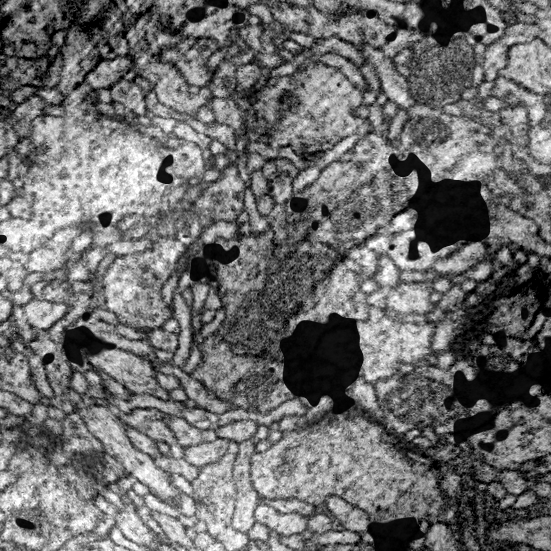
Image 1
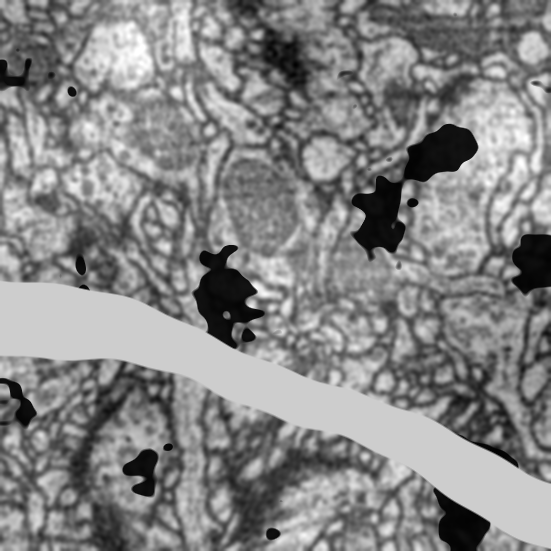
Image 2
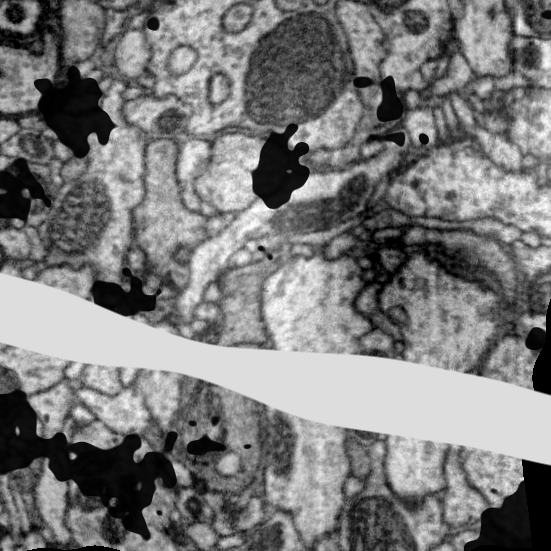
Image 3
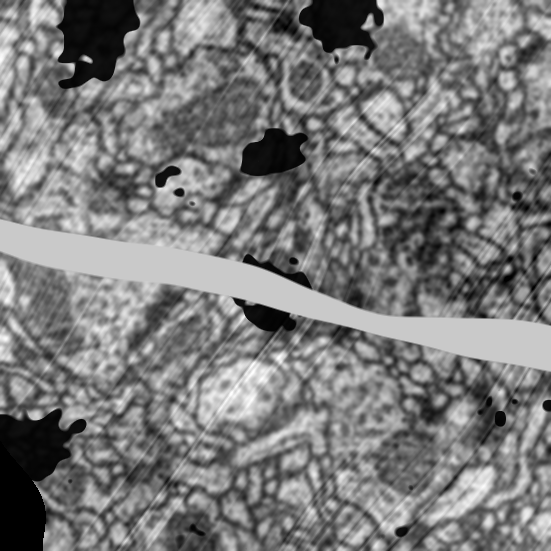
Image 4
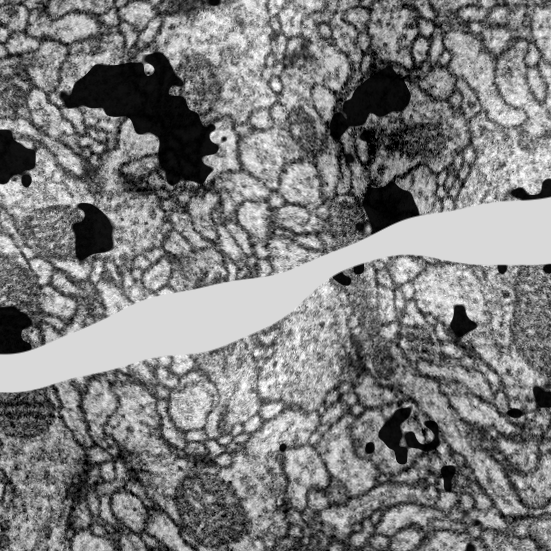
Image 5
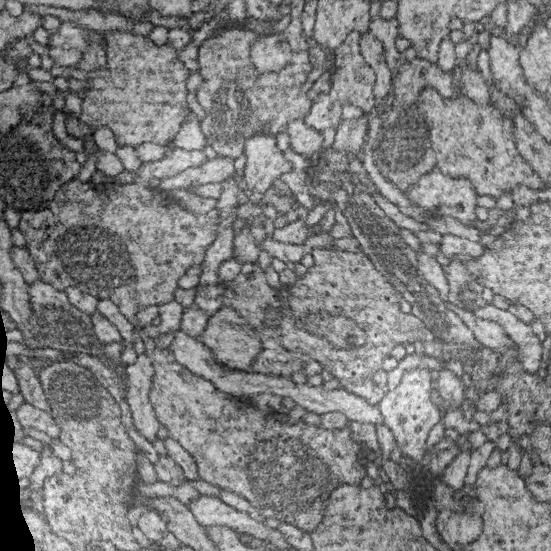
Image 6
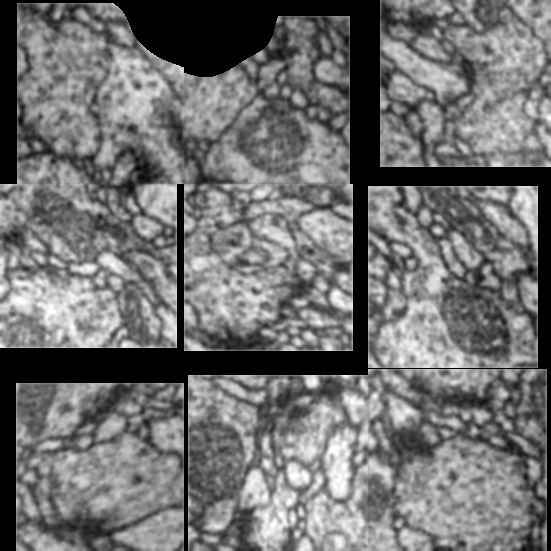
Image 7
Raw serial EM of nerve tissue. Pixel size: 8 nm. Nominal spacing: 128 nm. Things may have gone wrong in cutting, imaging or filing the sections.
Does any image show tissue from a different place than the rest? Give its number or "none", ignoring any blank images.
3

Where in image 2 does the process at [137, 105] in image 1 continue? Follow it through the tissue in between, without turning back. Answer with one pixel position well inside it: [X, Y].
[40, 440]

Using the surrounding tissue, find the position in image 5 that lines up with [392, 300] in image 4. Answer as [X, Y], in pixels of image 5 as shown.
[234, 395]

